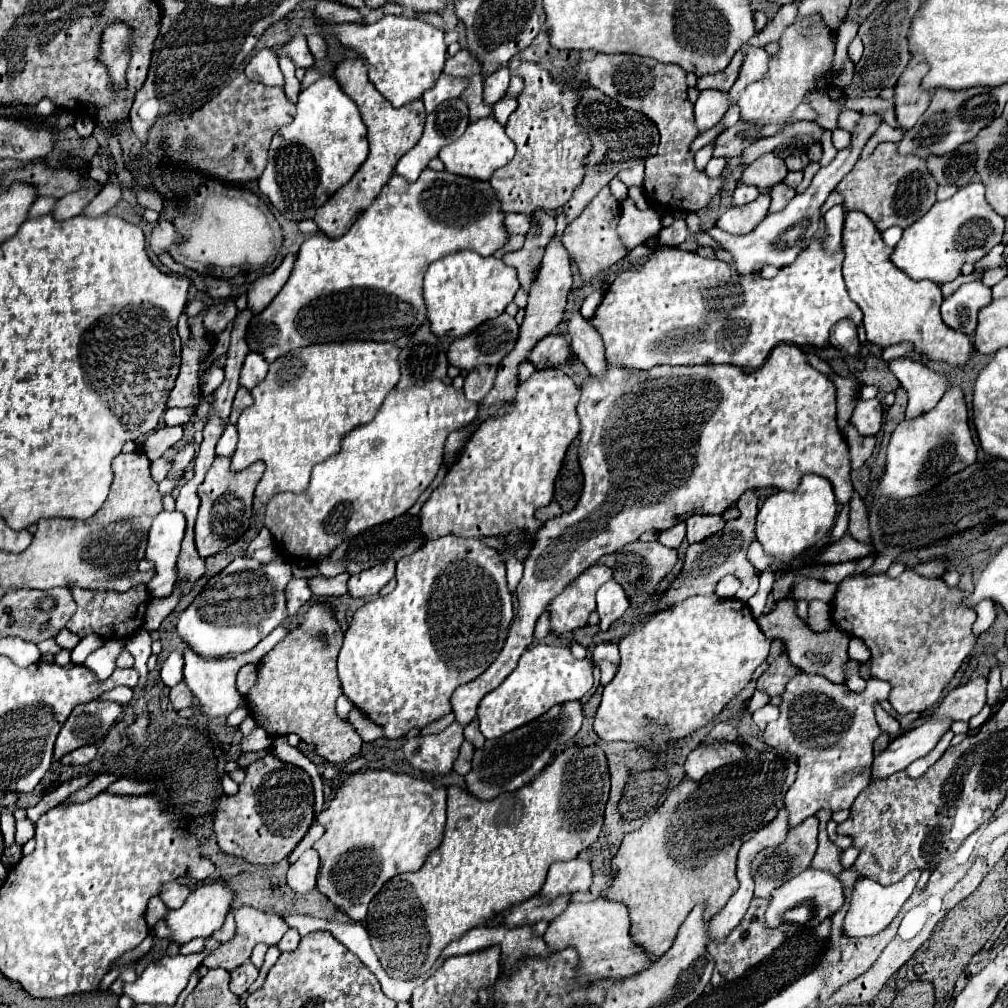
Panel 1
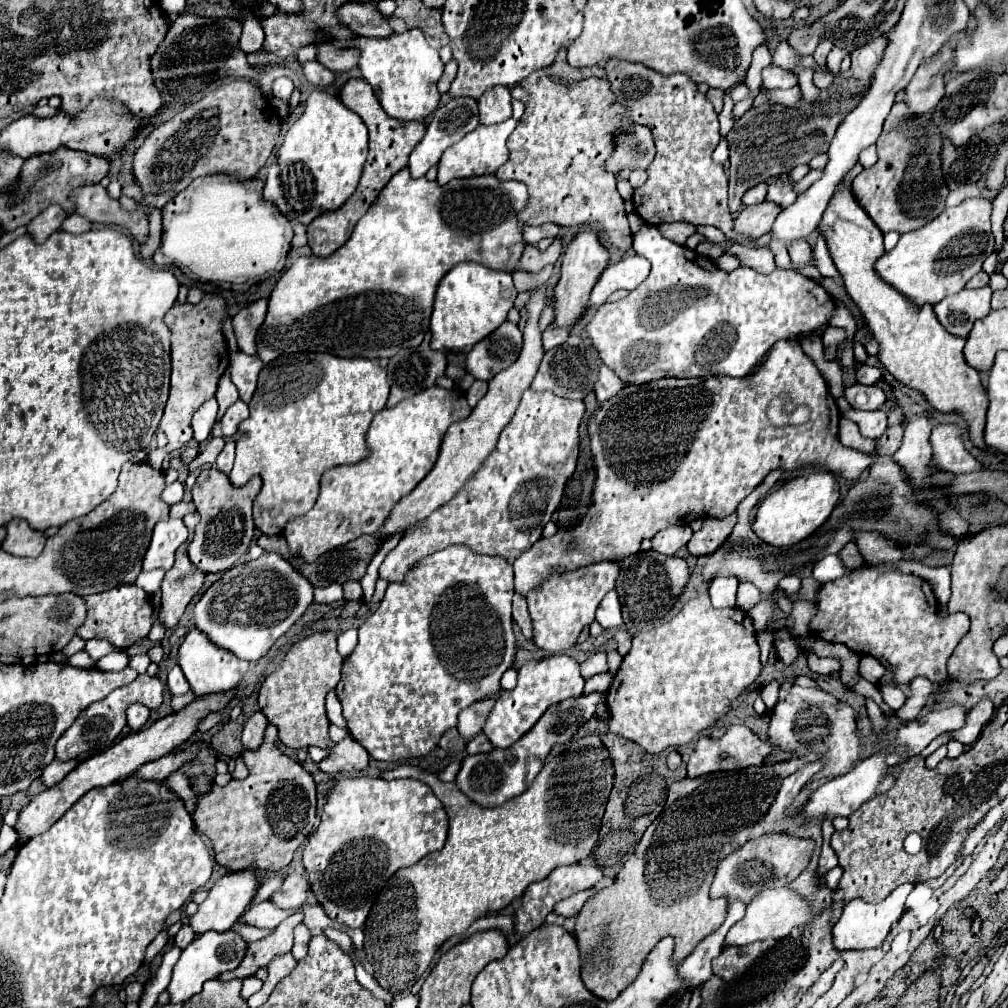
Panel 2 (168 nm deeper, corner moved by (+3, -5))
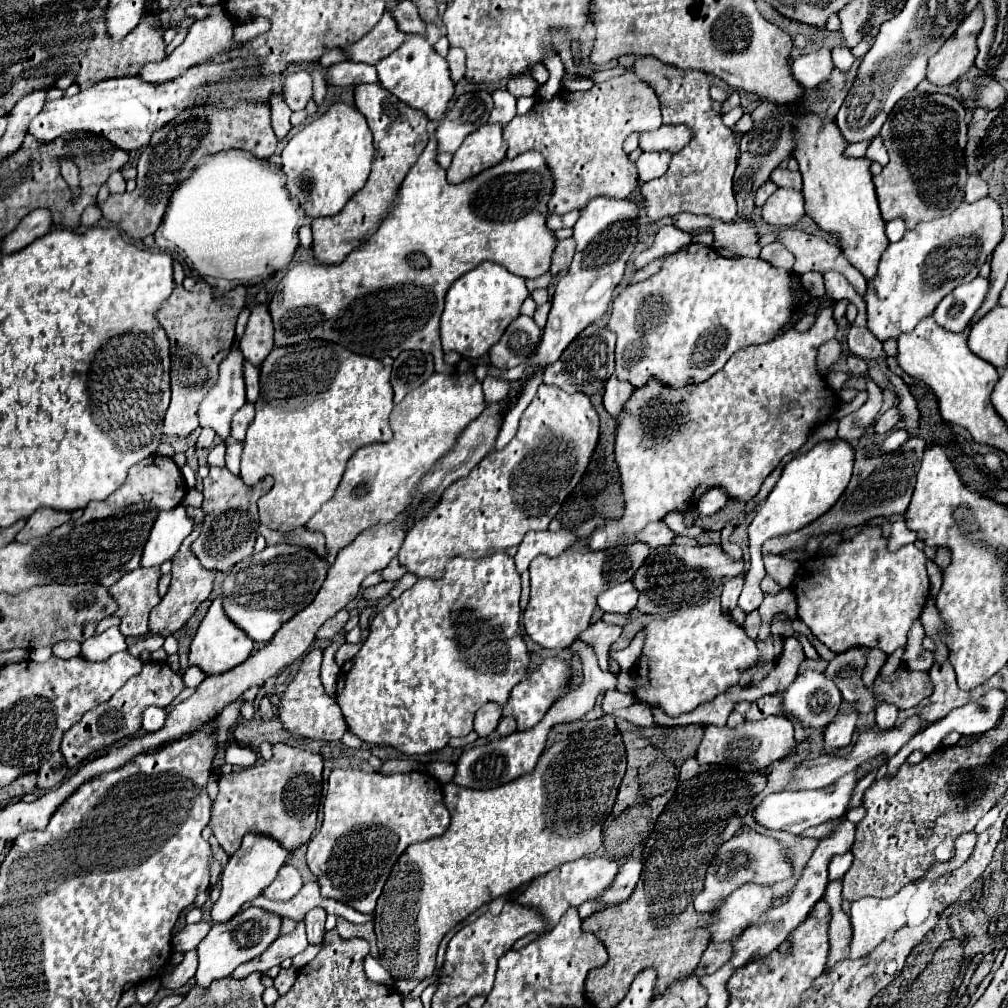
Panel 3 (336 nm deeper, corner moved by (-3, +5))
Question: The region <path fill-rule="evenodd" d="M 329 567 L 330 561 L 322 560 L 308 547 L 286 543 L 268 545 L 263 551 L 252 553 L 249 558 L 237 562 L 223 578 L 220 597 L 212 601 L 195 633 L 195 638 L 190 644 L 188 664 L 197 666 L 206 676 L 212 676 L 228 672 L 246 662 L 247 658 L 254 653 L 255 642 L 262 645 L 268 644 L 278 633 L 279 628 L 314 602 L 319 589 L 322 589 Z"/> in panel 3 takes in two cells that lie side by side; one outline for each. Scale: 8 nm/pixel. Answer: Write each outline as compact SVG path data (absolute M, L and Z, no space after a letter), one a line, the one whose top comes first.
M286 543L268 545L229 569L221 582L223 610L231 623L254 643L268 644L279 628L314 602L329 567L330 561L322 560L308 547Z
M217 597L212 602L204 616L205 618L199 625L197 633L195 633L188 654L188 664L197 666L200 670L203 670L206 676L228 672L235 666L246 662L247 658L250 658L254 653L253 640L248 638L243 630L232 624L231 619L226 616L223 610L222 597Z

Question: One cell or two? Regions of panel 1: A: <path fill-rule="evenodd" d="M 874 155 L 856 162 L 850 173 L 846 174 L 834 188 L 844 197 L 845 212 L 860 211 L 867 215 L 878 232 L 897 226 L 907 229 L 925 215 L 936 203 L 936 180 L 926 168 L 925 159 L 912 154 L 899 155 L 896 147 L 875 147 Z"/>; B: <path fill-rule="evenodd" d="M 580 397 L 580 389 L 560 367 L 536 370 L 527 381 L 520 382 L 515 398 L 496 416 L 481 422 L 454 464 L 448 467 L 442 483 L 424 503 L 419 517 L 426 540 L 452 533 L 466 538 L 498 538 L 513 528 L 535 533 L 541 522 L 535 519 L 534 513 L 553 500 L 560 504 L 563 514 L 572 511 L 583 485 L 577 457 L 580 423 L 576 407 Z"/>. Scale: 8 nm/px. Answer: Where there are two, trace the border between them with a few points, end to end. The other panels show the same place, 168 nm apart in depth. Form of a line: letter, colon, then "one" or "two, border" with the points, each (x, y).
A: one
B: two, border (577, 436), (567, 446), (563, 456), (563, 461), (554, 482), (553, 499)

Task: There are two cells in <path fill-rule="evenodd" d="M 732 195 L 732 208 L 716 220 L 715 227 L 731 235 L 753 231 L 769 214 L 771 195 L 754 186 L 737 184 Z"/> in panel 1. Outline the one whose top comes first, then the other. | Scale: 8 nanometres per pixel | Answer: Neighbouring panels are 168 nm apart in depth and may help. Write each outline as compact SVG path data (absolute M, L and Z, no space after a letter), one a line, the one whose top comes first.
M737 184L735 189L732 195L732 208L754 201L761 193L756 187L744 184Z
M761 192L754 201L728 209L716 220L715 227L731 235L745 235L746 232L753 231L761 220L768 216L770 204L770 193Z

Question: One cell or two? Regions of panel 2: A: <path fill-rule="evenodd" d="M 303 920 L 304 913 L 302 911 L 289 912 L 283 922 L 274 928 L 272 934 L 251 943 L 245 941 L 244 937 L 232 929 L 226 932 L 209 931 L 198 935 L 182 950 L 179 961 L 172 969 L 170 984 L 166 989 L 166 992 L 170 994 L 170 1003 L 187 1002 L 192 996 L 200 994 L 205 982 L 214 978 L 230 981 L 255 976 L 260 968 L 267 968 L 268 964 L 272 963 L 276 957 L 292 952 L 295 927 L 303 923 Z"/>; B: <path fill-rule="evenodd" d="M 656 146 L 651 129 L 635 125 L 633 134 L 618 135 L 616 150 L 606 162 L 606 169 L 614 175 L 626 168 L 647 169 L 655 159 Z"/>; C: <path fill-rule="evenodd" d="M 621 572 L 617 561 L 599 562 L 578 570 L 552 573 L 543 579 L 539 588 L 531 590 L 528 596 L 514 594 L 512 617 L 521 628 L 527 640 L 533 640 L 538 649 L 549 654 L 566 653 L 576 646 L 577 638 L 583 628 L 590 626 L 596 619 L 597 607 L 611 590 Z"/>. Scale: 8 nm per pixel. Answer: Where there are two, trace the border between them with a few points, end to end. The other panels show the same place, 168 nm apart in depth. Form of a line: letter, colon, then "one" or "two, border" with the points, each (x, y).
A: two, border (248, 943), (246, 954), (240, 962), (232, 970), (224, 971), (218, 977)
B: one
C: two, border (525, 597), (531, 620), (532, 639)

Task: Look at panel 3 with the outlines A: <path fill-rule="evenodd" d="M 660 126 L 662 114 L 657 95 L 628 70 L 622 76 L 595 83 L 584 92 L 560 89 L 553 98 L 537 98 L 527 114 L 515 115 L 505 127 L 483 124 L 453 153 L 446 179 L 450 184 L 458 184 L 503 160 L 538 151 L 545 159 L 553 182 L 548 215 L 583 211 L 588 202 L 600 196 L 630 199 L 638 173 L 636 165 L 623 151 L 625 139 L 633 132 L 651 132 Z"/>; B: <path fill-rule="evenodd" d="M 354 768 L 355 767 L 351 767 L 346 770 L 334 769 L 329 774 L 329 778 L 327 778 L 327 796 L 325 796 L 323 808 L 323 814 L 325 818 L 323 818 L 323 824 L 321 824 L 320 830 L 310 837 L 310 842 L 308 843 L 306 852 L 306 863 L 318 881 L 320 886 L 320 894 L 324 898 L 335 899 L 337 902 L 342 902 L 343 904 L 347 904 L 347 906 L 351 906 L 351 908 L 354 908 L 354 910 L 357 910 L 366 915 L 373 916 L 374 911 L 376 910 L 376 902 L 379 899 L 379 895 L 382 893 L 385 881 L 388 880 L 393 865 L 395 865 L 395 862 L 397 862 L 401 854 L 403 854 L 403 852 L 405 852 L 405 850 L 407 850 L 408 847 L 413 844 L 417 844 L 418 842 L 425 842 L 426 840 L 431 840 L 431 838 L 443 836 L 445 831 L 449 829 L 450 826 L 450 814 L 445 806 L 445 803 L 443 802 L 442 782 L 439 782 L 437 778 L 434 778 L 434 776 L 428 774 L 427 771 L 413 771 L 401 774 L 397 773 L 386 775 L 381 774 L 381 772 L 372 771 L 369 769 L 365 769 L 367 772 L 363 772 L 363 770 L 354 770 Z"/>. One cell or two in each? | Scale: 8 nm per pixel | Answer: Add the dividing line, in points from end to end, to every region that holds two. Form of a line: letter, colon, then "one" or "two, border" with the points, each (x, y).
A: two, border (504, 127), (502, 129), (502, 137), (507, 145), (506, 158)
B: one

